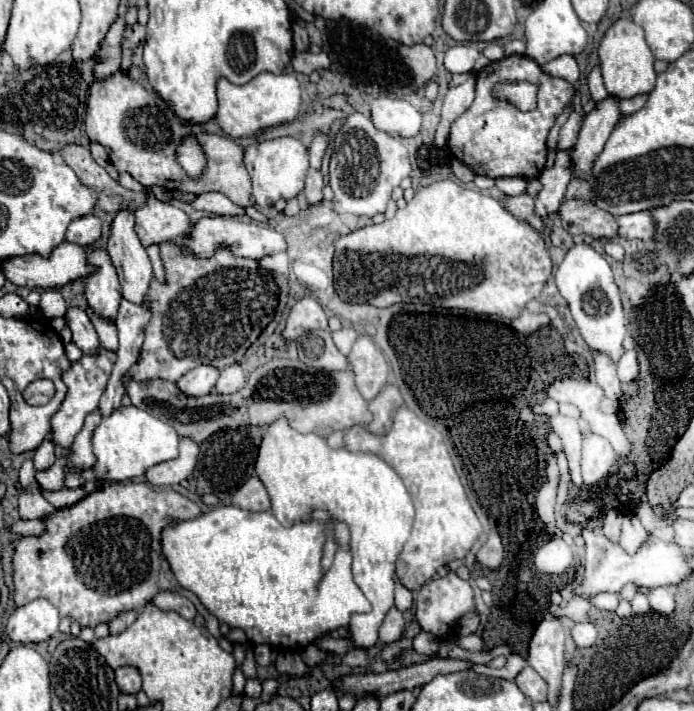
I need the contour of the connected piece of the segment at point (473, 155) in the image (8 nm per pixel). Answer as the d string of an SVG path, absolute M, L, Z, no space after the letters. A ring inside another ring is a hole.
M508 56L498 62L488 64L476 74L476 98L472 106L454 120L450 130L450 152L468 164L474 174L484 174L490 178L518 176L518 178L538 178L546 166L546 138L556 118L566 106L572 104L574 86L564 78L554 78L542 72L542 68L528 56ZM498 82L532 82L538 86L536 110L522 112L506 100L498 100L492 94Z

